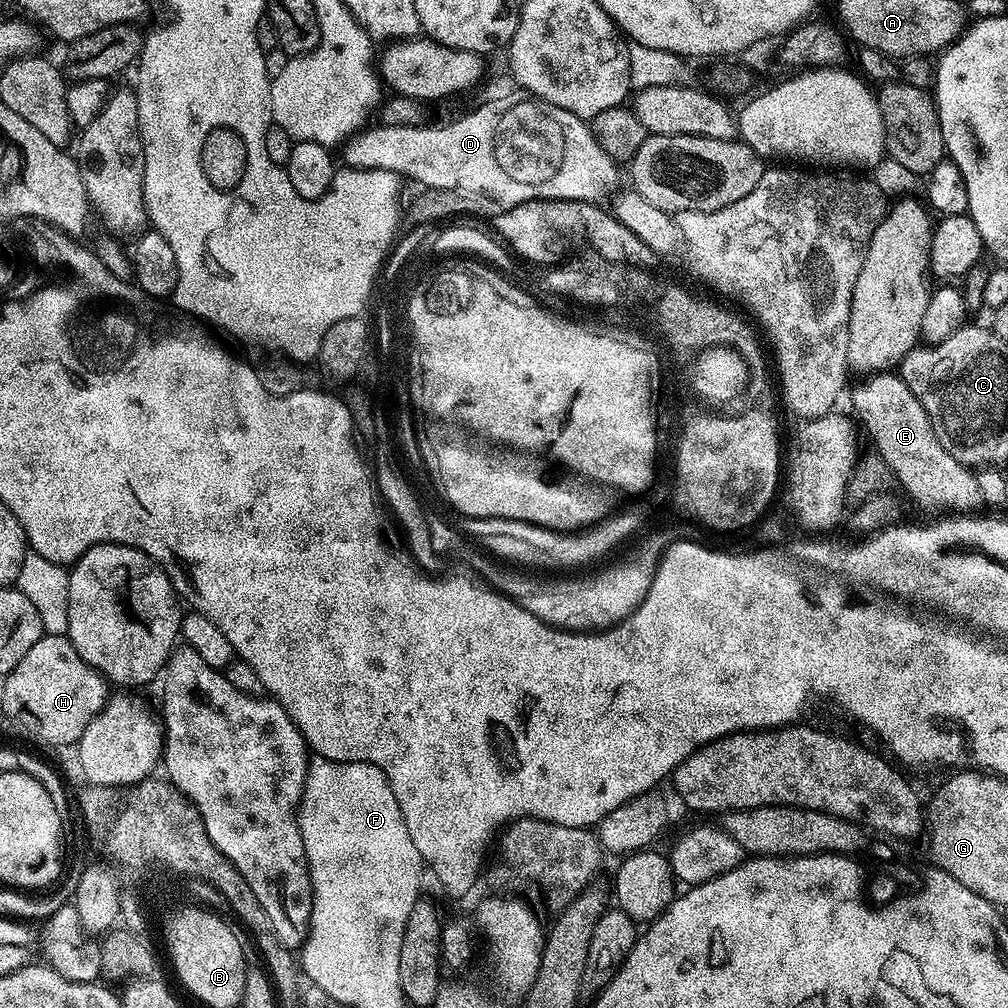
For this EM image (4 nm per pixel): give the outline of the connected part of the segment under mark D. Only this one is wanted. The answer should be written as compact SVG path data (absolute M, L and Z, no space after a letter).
M488 98L473 112L468 112L465 116L450 121L449 124L432 124L429 128L424 128L425 126L415 124L386 126L377 123L376 128L365 127L359 132L353 132L344 140L342 150L344 150L345 161L343 163L349 168L358 170L390 170L401 178L409 176L410 179L417 180L420 183L418 185L424 188L455 190L460 194L481 192L496 204L502 200L519 200L520 203L531 200L560 200L560 168L558 168L558 178L554 172L554 176L548 176L544 180L544 188L542 188L542 182L520 182L514 176L504 174L504 168L498 162L498 126L506 116L506 112L508 108L494 108L494 98Z

